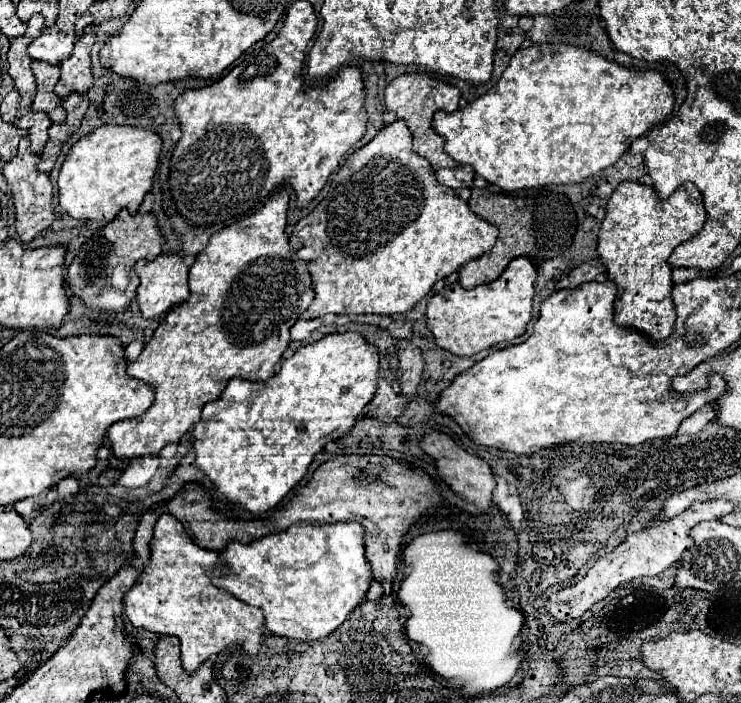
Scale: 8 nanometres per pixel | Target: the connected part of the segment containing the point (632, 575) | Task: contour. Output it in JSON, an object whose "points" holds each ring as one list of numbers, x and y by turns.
{"points":[[697,501,697,503,691,503,691,507,685,509,683,513,679,513,677,517,667,519,667,521,659,521,653,527,647,527,643,531,629,535,615,551,601,557,581,581,549,595,549,599,545,603,549,615,557,623,577,619,587,609,591,609,595,603,605,599,615,587,619,587,631,579,637,579,637,577,649,577,649,575,663,573,667,567,671,567,673,563,677,563,681,559,683,551,687,551,693,545,693,539,689,537,691,527,695,527,701,521,711,521,711,519,717,519,715,517,715,501,705,501,705,503]]}

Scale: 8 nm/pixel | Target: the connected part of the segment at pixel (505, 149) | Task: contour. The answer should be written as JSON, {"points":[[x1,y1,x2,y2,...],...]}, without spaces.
{"points":[[531,45,525,49,519,49,509,67,505,69,503,77,497,81,497,85,485,93,483,97,471,101,467,107,457,109,453,113,445,113,445,111,437,111,433,117,433,127,437,133,441,133,445,137,445,151,461,165,473,165,475,173,483,179,487,179,489,183,499,185,505,191,517,191,517,189,529,189,529,187,543,187,549,183,577,183,583,181,591,175,595,175,597,171,603,171,605,167,609,167,613,161,617,161,631,145,633,139,645,135,653,125,659,125,665,121,665,117,671,113,675,103,673,97,673,89,667,83,667,79,659,73,659,71,651,71,651,69,629,69,629,67,621,67,615,61,609,61,589,49,581,49,577,45]]}

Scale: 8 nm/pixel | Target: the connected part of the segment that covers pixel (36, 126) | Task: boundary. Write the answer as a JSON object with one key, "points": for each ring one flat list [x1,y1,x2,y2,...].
{"points":[[33,111,33,113,27,113,19,119,15,119,15,125,19,129,27,129,29,131,29,139,31,139,31,151,35,153,41,153,45,143,47,143,47,129,51,125,51,119,47,117,47,113,43,111]]}

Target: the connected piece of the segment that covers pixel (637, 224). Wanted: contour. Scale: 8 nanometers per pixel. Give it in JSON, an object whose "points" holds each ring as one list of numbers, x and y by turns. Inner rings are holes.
{"points":[[623,181,613,191,609,205,607,205,607,215,601,223,597,251,607,267,609,279,617,283,617,299,615,299,615,323,617,325,637,329,655,341,667,339,671,335,677,315,675,315,675,307,671,299,673,281,671,281,671,265,667,259,679,243,691,239,697,231,701,231,703,223,705,223,703,197,693,183,681,185,667,199,659,199,653,187,647,187,635,181]]}

